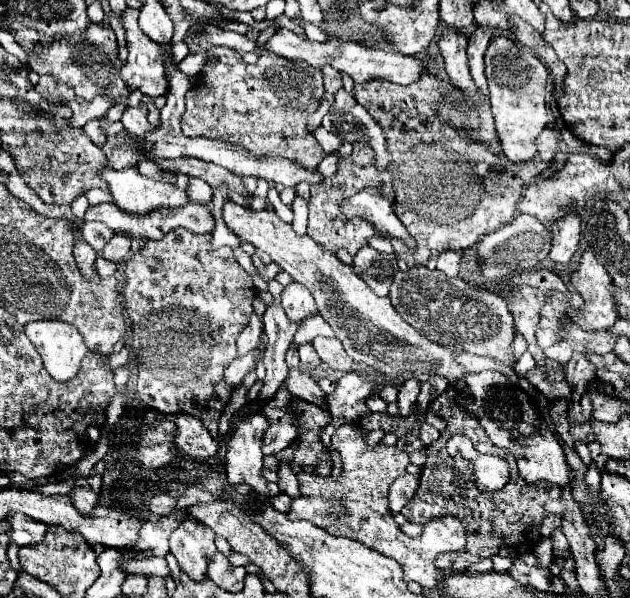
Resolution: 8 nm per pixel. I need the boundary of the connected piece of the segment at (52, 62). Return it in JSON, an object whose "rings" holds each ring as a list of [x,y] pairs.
{"rings":[[[90,23],[84,33],[86,39],[54,39],[50,45],[34,47],[28,53],[28,67],[38,75],[52,75],[60,83],[74,87],[76,95],[82,99],[92,99],[94,95],[106,95],[112,99],[112,105],[128,107],[128,87],[122,81],[120,69],[122,61],[118,59],[118,45],[114,29],[106,23]]]}

